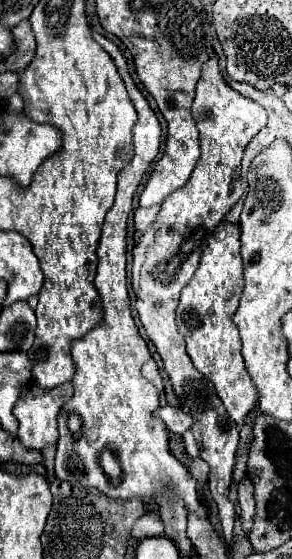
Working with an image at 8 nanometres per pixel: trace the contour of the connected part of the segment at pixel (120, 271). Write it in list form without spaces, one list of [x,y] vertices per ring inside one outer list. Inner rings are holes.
[[[93,32],[93,38],[109,52],[117,70],[127,86],[129,98],[139,114],[137,124],[133,126],[133,160],[117,174],[117,196],[113,208],[107,212],[103,222],[103,234],[97,250],[97,274],[95,288],[103,302],[103,320],[99,326],[89,330],[83,338],[71,342],[71,356],[75,362],[73,386],[75,392],[71,400],[61,406],[59,412],[59,440],[55,456],[55,476],[59,480],[69,480],[91,490],[99,490],[111,498],[141,498],[143,502],[157,500],[157,494],[175,494],[181,498],[185,508],[205,516],[203,506],[197,500],[195,480],[189,476],[187,468],[171,456],[167,429],[164,423],[155,418],[159,410],[159,394],[155,386],[141,376],[141,366],[151,358],[145,340],[139,336],[135,322],[131,322],[129,294],[127,294],[127,274],[125,274],[125,236],[127,236],[127,216],[133,206],[133,194],[147,172],[149,164],[159,152],[161,144],[161,126],[151,110],[145,96],[135,86],[129,76],[127,60],[121,50],[107,40],[105,36]],[[101,450],[113,450],[121,464],[121,482],[113,486],[105,476],[99,454]]]

